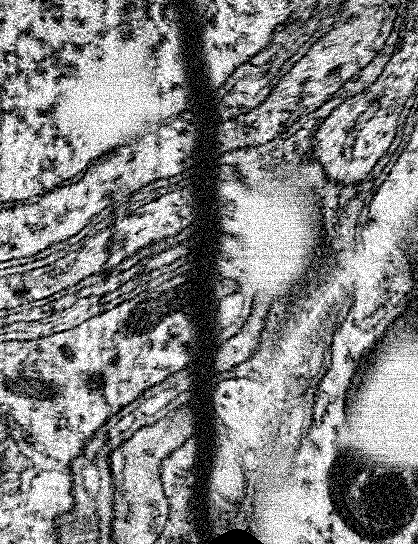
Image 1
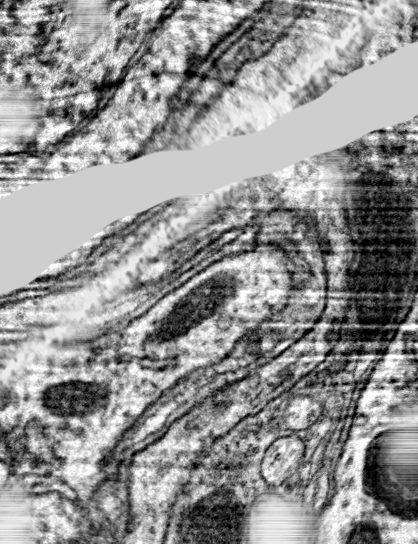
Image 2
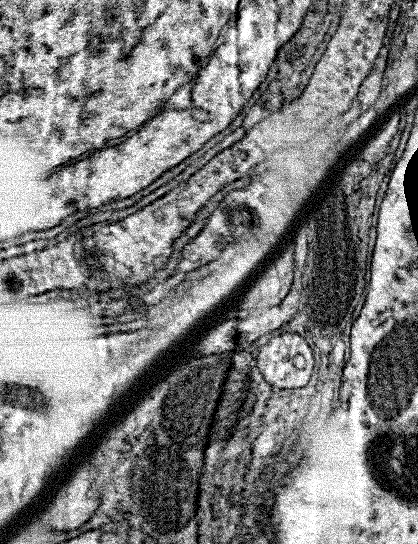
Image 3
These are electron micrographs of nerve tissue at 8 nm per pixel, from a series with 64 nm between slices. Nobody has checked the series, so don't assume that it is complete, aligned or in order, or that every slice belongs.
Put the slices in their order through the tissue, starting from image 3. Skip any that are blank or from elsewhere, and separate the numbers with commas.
3, 1, 2

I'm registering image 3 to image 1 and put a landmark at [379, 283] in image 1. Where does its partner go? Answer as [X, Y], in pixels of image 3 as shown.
[388, 281]

